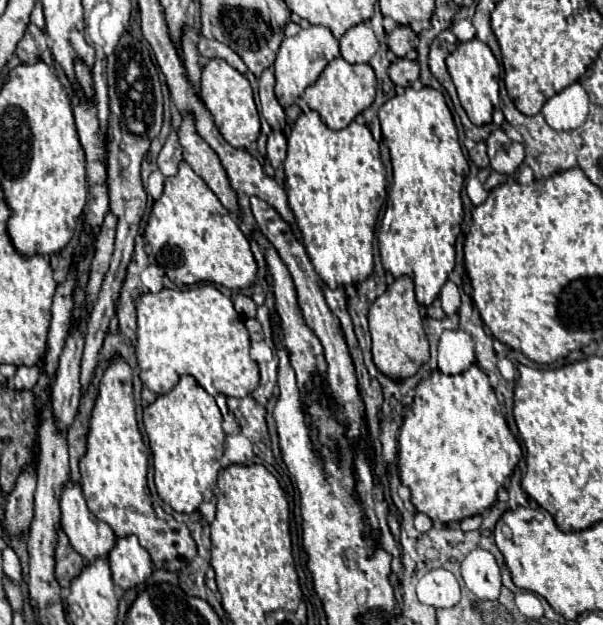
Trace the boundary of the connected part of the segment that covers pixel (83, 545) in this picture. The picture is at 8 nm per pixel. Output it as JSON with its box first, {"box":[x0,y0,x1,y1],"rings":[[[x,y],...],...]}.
{"box":[61,482,115,560],"rings":[[[67,482],[61,494],[61,528],[69,536],[71,546],[87,560],[107,556],[115,544],[111,526],[97,516],[91,516],[83,490],[75,482]]]}

